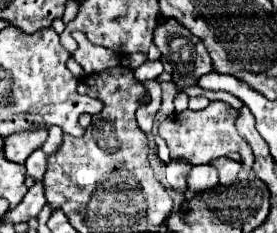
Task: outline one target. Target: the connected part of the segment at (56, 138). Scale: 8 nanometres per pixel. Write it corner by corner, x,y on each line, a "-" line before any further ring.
56,126
48,130
47,140
41,147
46,156
52,155
56,152
56,148
60,148
60,144
62,144
62,134
64,134
64,132
60,132
60,128
56,128

